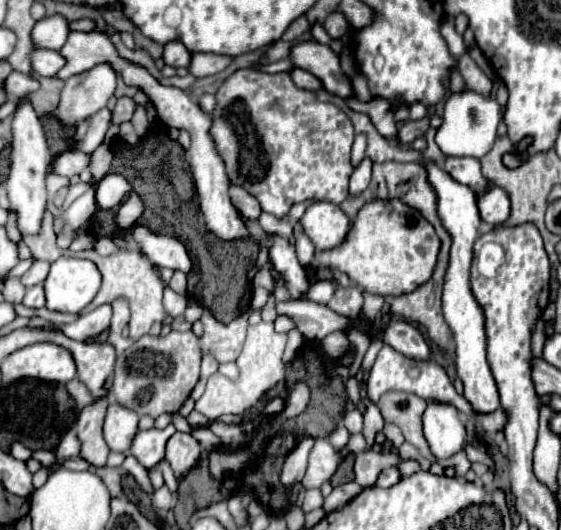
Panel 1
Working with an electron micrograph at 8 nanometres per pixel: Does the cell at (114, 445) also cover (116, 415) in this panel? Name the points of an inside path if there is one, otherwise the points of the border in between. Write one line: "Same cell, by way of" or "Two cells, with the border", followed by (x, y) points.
Same cell, by way of (121, 430)

